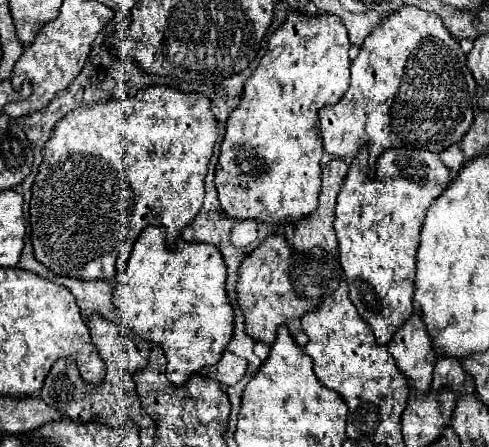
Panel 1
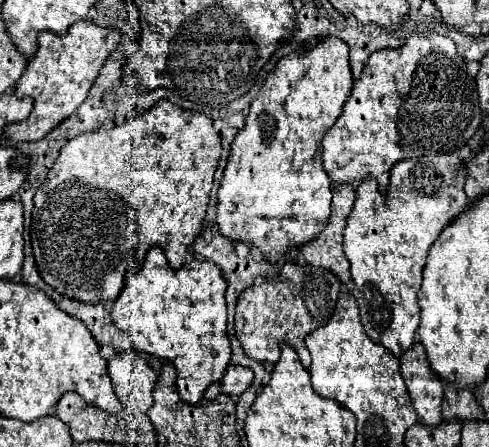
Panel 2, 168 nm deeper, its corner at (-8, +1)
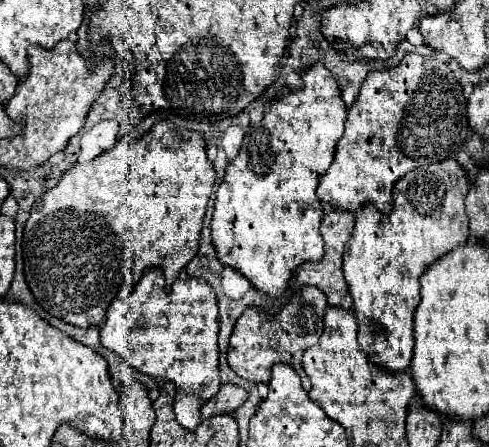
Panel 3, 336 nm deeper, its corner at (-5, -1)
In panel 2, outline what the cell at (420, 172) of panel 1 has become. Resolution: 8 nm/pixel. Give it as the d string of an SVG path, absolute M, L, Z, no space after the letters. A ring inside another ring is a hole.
M448 153L422 159L404 159L396 163L390 171L390 185L386 193L378 191L378 185L372 177L362 179L362 183L356 187L356 201L344 227L344 253L350 261L350 273L354 283L352 295L358 301L360 319L368 337L384 345L396 357L410 349L416 337L420 321L418 289L422 283L426 255L444 225L468 205L468 197L464 193L464 177L466 169L462 161L456 153Z

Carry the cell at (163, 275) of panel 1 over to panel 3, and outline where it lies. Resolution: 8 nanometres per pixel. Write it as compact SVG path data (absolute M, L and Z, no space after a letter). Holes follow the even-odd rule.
M159 269L147 271L141 281L137 283L135 291L127 297L117 297L105 315L105 323L101 327L101 345L113 353L117 353L129 367L135 371L153 377L155 381L171 381L175 383L175 403L173 411L177 415L177 421L187 429L195 431L195 427L201 421L201 403L213 399L221 387L219 379L219 347L217 347L217 325L219 309L217 309L217 297L213 291L209 291L207 283L201 283L201 279L187 279L187 281L175 281L171 291L165 291L163 275Z

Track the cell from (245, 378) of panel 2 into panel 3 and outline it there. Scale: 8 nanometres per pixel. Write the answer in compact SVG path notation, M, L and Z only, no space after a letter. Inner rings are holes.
M227 383L213 399L209 399L209 403L201 407L201 417L211 419L215 415L233 415L245 401L247 401L247 393L241 387Z

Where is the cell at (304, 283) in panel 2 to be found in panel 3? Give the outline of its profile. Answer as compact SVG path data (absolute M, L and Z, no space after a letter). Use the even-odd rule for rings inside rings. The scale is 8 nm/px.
M305 287L297 297L293 297L275 317L265 319L259 311L245 311L241 319L237 321L237 327L233 329L229 351L227 351L227 363L229 367L249 383L267 383L271 367L275 363L287 363L293 367L303 383L303 389L311 389L311 381L307 373L301 367L301 357L305 349L313 347L321 333L323 333L323 315L329 307L325 293L317 287Z

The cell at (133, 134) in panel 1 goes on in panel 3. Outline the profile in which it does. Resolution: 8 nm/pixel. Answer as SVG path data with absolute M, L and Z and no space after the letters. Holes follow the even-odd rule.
M157 121L155 127L151 129L149 135L145 135L143 139L135 141L135 143L127 143L125 139L117 139L115 147L99 157L95 157L93 161L89 161L87 165L73 165L63 177L61 183L53 189L47 191L33 207L31 207L31 215L25 223L25 235L23 235L23 261L25 261L25 281L31 289L31 293L35 295L37 303L53 317L63 319L69 325L75 327L93 327L105 319L107 307L111 305L111 301L115 299L115 293L121 289L121 283L125 279L141 279L141 275L151 269L151 267L161 267L163 275L165 275L165 285L167 289L171 289L173 281L179 277L179 273L185 269L185 265L197 255L199 251L199 235L201 235L201 227L203 227L203 217L207 211L207 203L213 191L213 183L215 183L215 169L211 165L211 161L207 159L205 153L205 141L199 133L193 131L185 131L185 129L177 129L171 121Z

